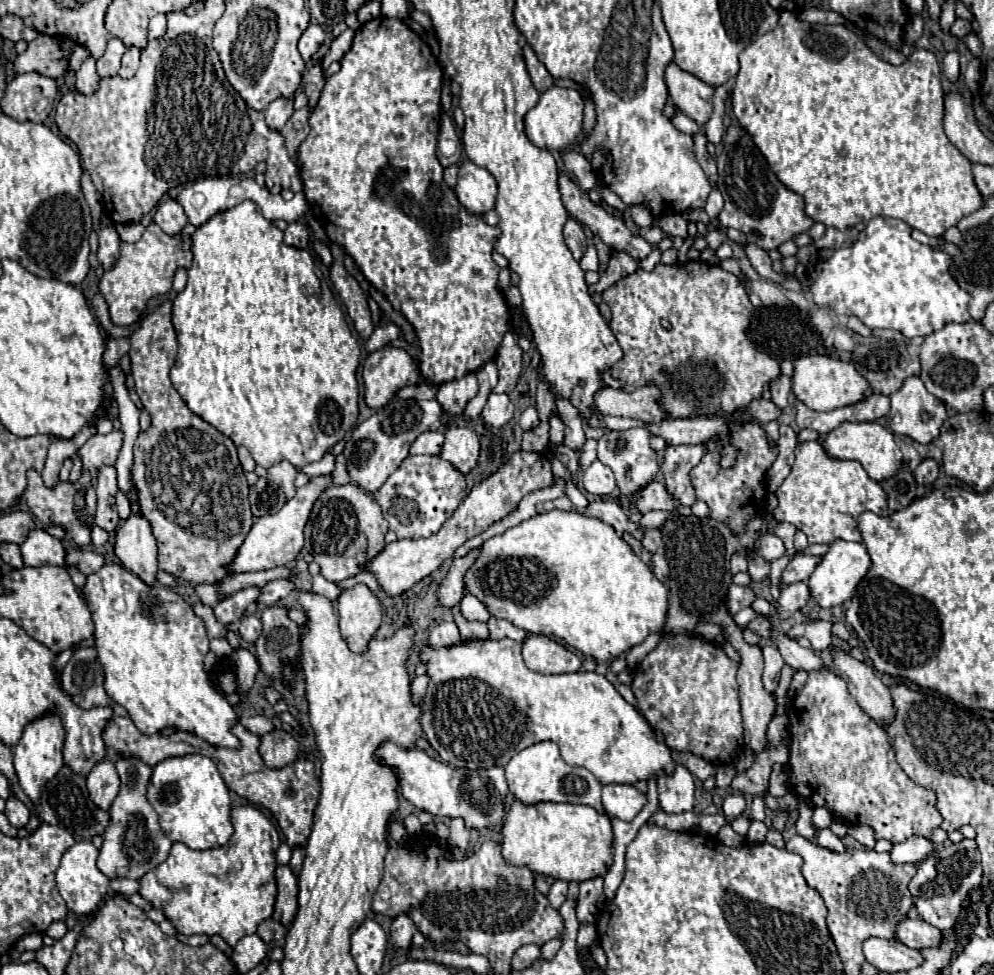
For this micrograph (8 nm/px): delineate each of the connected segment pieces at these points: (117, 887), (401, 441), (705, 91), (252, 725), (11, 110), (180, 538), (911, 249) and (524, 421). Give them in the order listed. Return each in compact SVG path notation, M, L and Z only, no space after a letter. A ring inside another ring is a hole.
M113 878L111 880L111 890L121 892L121 894L135 894L139 890L139 882L129 880L129 878Z
M393 398L385 408L381 408L371 418L367 418L357 428L353 428L343 448L351 482L369 494L375 494L383 486L383 482L395 472L395 468L407 458L409 446L415 442L415 438L421 432L437 430L441 426L439 422L441 414L443 414L443 408L437 400Z
M669 62L665 68L665 84L673 104L691 116L697 124L705 124L711 118L713 86L681 70L675 62Z
M262 715L253 717L240 716L238 722L246 727L250 732L263 736L274 730L274 725L270 719Z
M35 72L17 74L7 84L5 96L1 100L1 110L19 122L45 122L53 110L55 96L57 82L53 78Z
M171 300L163 302L157 312L145 316L139 328L131 334L131 374L135 378L135 388L141 404L151 414L149 430L141 432L135 440L133 482L139 492L141 510L149 520L157 540L159 570L165 570L175 578L187 580L191 584L207 584L217 582L219 578L225 578L229 574L225 570L225 564L235 558L237 548L243 544L243 538L251 530L253 516L249 508L245 472L239 464L233 440L193 414L169 380L169 370L177 356L177 336L171 322L171 306Z
M877 216L873 218L865 230L859 234L855 244L849 248L839 248L833 252L831 258L819 260L813 270L813 302L817 306L829 306L837 316L857 316L867 328L891 328L899 330L905 338L915 338L915 336L927 336L935 330L939 330L947 322L969 322L971 316L967 312L967 304L971 300L971 294L967 294L955 278L951 278L949 266L951 266L951 256L943 250L935 250L933 246L925 246L917 242L911 236L913 228L907 226L899 218L883 218Z
M529 406L529 408L527 408L523 414L521 414L519 424L521 424L523 432L529 432L529 430L537 428L537 426L539 426L539 416L537 416L537 410L535 410L533 406Z

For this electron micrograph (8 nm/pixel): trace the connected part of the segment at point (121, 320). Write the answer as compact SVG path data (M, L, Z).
M151 222L137 242L133 244L121 242L121 256L115 268L105 272L99 284L99 292L103 294L109 306L111 322L117 326L133 324L147 308L147 302L153 296L171 292L173 276L177 268L185 268L185 270L191 268L191 236L183 238L181 232L173 236L165 234L155 222Z

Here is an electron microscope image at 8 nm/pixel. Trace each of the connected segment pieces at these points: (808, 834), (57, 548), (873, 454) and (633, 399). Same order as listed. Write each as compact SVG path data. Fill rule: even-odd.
M799 798L799 818L797 822L783 830L783 840L789 840L793 834L801 834L805 838L813 838L815 836L815 828L811 826L811 814L813 814L813 808L809 806L811 802L807 802L805 798Z
M43 528L29 530L25 542L21 544L21 554L23 554L25 566L41 566L41 564L63 566L65 564L63 544L51 534L47 534Z
M843 422L833 432L829 432L821 444L827 450L827 454L833 458L861 462L869 478L875 482L883 482L883 478L891 478L891 474L897 474L899 466L903 466L903 454L899 444L895 442L893 432L883 428L879 422L859 422L859 424Z
M603 388L595 394L593 402L601 414L639 418L643 422L659 422L665 414L659 408L659 388L639 388L631 394L615 388Z

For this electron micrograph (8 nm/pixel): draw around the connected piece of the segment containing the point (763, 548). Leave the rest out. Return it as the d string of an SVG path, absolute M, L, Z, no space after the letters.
M765 532L765 534L761 534L757 538L755 552L759 556L763 556L767 562L773 562L773 560L777 560L777 558L781 558L785 554L785 546L783 546L783 540L779 536Z

